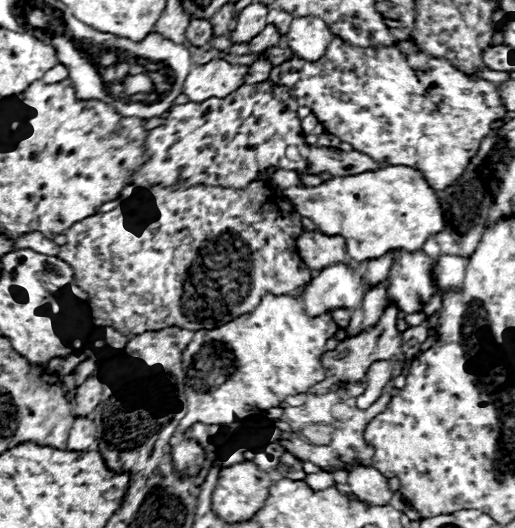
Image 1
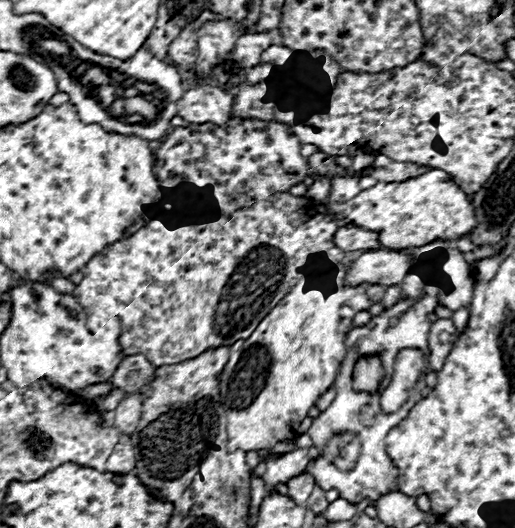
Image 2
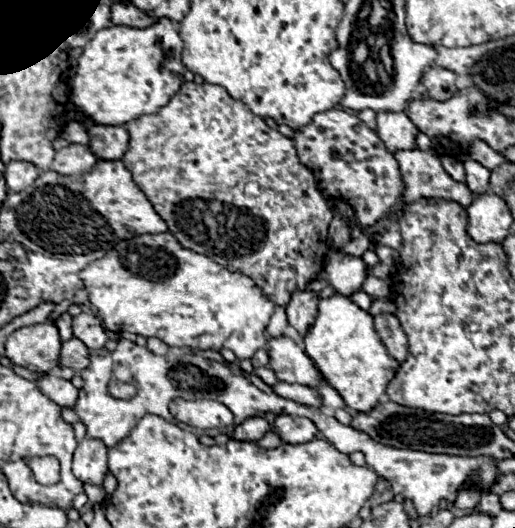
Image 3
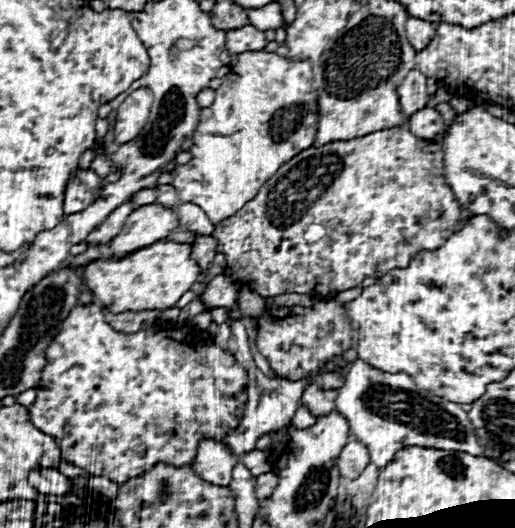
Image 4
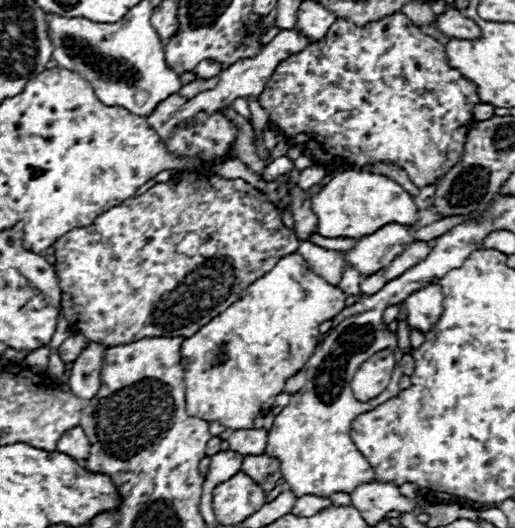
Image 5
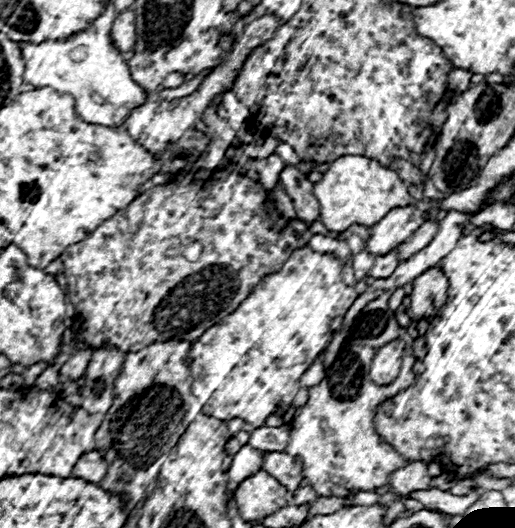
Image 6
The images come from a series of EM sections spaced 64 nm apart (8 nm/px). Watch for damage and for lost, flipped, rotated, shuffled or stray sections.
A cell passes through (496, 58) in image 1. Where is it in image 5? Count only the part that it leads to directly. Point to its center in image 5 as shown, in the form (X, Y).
(453, 24)

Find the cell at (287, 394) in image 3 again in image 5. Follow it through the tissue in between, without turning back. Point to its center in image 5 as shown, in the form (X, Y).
(414, 253)

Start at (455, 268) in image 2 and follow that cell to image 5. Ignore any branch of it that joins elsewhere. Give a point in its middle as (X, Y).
(424, 307)

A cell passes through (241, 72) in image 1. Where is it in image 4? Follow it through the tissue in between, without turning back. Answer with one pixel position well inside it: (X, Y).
(319, 401)

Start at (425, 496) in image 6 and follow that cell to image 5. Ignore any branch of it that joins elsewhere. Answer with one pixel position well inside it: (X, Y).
(409, 521)

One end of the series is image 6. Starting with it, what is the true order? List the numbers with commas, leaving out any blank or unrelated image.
6, 5, 4, 3, 2, 1

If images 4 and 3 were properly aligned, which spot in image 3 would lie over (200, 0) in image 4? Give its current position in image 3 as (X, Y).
(70, 385)

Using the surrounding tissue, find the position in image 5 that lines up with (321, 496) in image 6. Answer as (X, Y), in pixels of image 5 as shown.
(294, 499)

